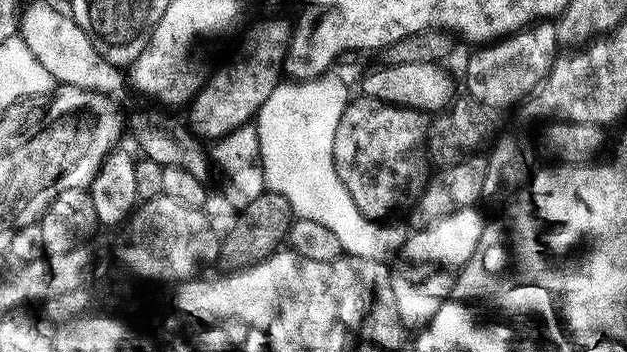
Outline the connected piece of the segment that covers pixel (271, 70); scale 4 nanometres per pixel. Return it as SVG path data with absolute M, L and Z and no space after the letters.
M281 18L263 19L247 34L242 57L232 61L227 68L220 69L215 76L213 73L202 85L198 95L190 101L188 124L197 137L217 142L237 128L251 123L264 106L266 99L278 87L284 72L292 24L280 20Z

